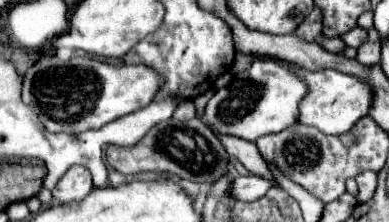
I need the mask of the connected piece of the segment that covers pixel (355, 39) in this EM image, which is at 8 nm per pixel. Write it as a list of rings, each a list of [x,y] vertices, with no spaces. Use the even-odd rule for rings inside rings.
[[[357,26],[357,28],[353,28],[351,32],[343,34],[341,38],[345,40],[345,44],[347,44],[347,46],[359,48],[359,46],[361,46],[361,44],[367,40],[367,30],[365,30],[365,28],[359,28],[359,26]]]

